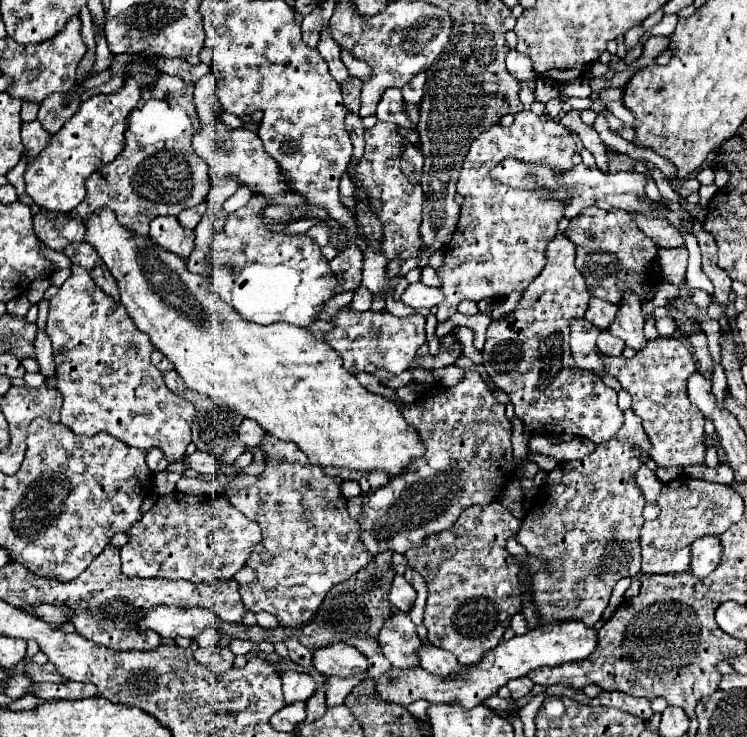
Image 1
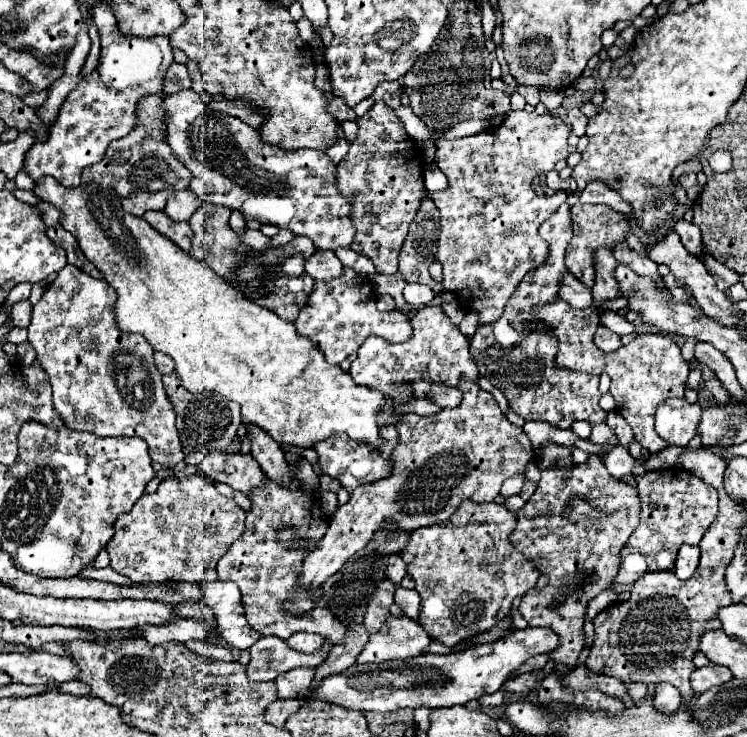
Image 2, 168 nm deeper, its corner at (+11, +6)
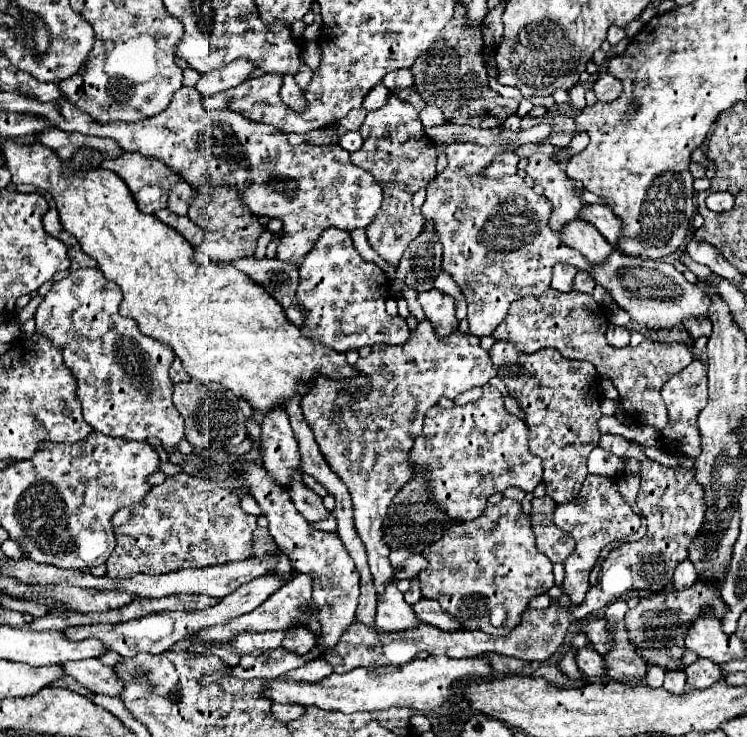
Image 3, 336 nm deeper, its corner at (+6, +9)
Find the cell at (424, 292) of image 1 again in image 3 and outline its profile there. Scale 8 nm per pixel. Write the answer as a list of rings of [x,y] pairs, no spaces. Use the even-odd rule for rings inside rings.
[[[427,290],[419,292],[419,304],[423,306],[425,316],[437,326],[439,334],[449,334],[449,330],[457,328],[457,318],[455,318],[455,300],[441,292],[441,290]]]

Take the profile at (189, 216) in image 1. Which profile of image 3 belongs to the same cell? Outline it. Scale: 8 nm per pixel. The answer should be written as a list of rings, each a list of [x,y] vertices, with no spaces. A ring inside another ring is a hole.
[[[179,180],[171,190],[169,190],[169,210],[179,214],[179,216],[185,216],[187,210],[189,210],[189,204],[195,196],[195,190],[185,182],[185,180]]]

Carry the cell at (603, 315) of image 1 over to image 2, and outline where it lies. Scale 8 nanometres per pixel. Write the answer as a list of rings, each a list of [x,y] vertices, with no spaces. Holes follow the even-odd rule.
[[[564,273],[560,283],[560,299],[576,309],[592,305],[592,291],[582,281],[576,281],[576,277],[572,277],[570,273]]]

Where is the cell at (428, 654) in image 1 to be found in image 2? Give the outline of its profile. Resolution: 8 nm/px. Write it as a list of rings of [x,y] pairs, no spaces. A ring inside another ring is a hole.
[[[388,615],[388,621],[374,633],[358,655],[358,663],[382,663],[390,659],[408,659],[424,653],[432,639],[424,633],[422,625],[408,617]]]

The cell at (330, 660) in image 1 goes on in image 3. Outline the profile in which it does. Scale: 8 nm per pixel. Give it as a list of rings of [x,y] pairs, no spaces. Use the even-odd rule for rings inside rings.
[[[297,626],[293,630],[285,632],[285,640],[283,640],[283,648],[287,648],[289,652],[295,654],[307,654],[311,648],[315,646],[315,634],[305,628],[305,626]]]

